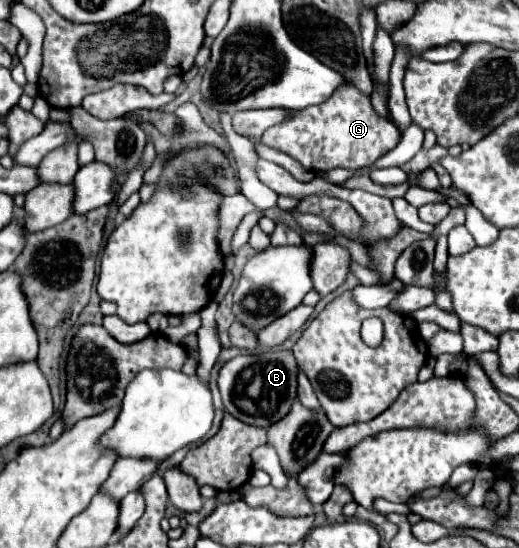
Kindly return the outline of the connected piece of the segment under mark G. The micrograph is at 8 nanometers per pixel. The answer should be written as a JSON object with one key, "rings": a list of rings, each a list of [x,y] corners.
{"rings":[[[349,84],[339,86],[339,90],[335,90],[335,94],[319,106],[309,106],[307,110],[287,110],[287,118],[283,118],[279,126],[265,130],[261,136],[263,144],[289,154],[307,170],[369,166],[393,150],[399,140],[397,126],[387,126],[387,120],[373,112],[370,97]]]}

